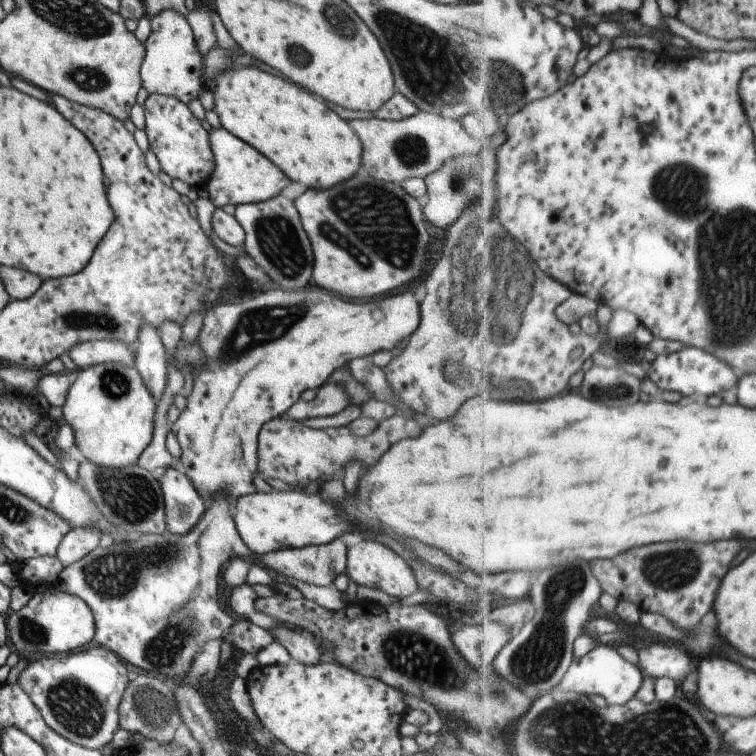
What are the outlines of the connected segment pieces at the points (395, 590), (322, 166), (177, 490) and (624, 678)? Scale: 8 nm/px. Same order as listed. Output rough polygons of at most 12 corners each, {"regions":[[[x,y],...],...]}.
{"regions":[[[355,539],[345,573],[392,598],[418,590],[410,565],[379,541]],[[234,66],[213,85],[221,126],[290,180],[326,190],[362,143],[324,100]],[[166,468],[158,482],[167,530],[188,534],[205,500],[188,476]],[[615,645],[574,660],[560,690],[626,705],[644,672]]]}

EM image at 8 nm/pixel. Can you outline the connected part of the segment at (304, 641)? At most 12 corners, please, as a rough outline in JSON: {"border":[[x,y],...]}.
{"border":[[276,626],[268,632],[294,661],[320,662],[322,649],[308,634]]}

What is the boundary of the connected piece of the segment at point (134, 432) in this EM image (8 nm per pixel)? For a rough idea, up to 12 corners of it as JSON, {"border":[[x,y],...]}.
{"border":[[135,367],[71,374],[63,422],[98,467],[136,465],[157,403]]}

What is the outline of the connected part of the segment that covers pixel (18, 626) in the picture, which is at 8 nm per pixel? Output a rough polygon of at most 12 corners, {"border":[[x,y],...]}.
{"border":[[53,586],[10,614],[16,650],[64,654],[94,640],[80,596]]}

